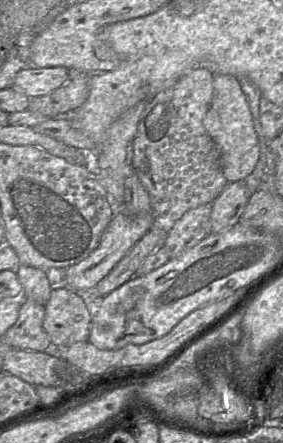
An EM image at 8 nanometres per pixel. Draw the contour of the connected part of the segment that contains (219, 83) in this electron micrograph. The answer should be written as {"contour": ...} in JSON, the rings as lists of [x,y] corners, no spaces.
{"contour":[[[229,74],[214,75],[212,101],[203,125],[219,150],[222,171],[227,181],[244,181],[258,162],[260,143],[239,78]]]}

